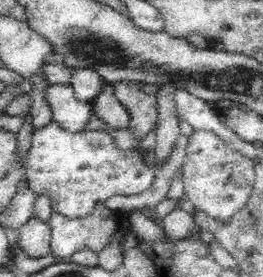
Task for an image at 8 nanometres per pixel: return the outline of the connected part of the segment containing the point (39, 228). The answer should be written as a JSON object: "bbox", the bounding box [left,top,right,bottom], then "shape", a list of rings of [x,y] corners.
{"bbox":[19,216,53,258],"shape":[[[33,216],[27,224],[19,228],[19,246],[25,250],[29,258],[45,258],[53,254],[51,238],[53,238],[51,224],[39,220],[37,216]]]}

